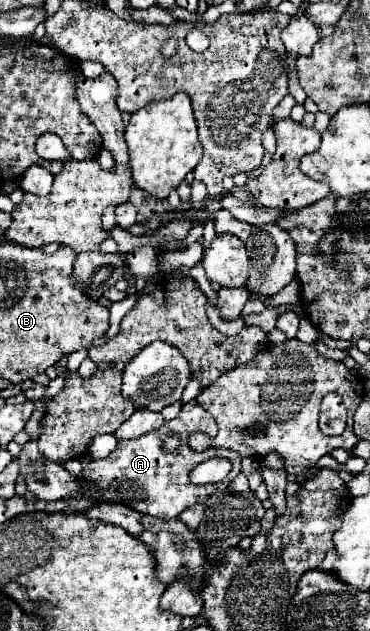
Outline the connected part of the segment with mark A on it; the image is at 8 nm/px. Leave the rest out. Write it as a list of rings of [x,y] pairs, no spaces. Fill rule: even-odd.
[[[195,400],[183,404],[181,414],[175,420],[167,420],[159,430],[143,434],[139,438],[133,438],[131,442],[117,442],[117,448],[103,460],[95,460],[89,456],[83,456],[83,472],[79,478],[93,478],[99,486],[105,486],[105,500],[107,502],[121,502],[137,512],[151,514],[161,520],[177,518],[183,510],[203,502],[215,486],[193,486],[187,480],[187,474],[203,460],[211,456],[225,456],[231,460],[233,470],[229,474],[229,480],[233,480],[239,474],[241,468],[241,454],[227,450],[227,448],[207,448],[205,452],[197,452],[187,446],[187,438],[193,432],[205,432],[209,436],[217,436],[217,422],[215,418],[203,410]],[[169,432],[177,432],[181,436],[181,452],[177,454],[165,454],[161,450],[161,442]]]

